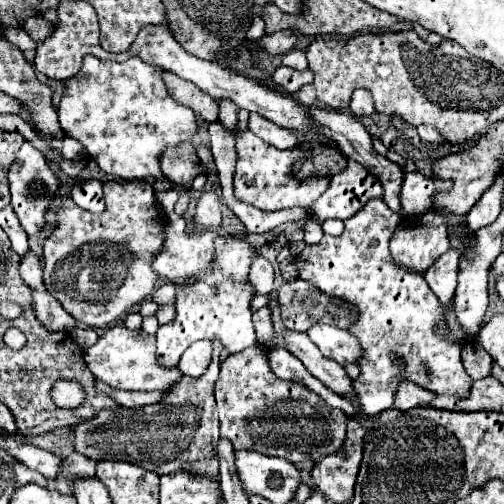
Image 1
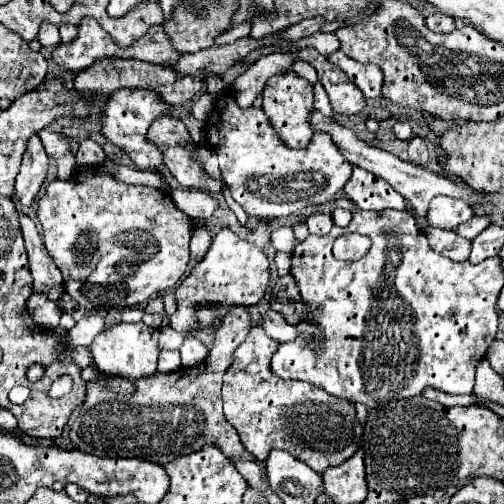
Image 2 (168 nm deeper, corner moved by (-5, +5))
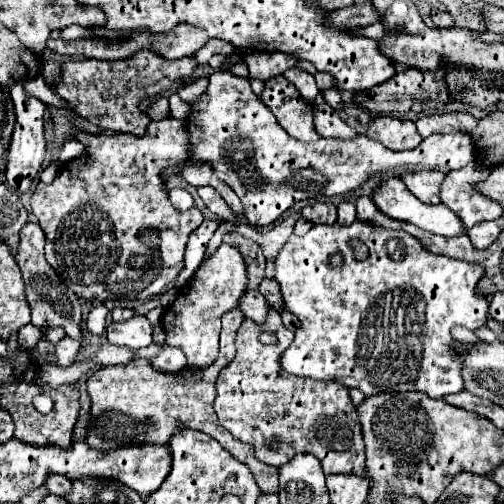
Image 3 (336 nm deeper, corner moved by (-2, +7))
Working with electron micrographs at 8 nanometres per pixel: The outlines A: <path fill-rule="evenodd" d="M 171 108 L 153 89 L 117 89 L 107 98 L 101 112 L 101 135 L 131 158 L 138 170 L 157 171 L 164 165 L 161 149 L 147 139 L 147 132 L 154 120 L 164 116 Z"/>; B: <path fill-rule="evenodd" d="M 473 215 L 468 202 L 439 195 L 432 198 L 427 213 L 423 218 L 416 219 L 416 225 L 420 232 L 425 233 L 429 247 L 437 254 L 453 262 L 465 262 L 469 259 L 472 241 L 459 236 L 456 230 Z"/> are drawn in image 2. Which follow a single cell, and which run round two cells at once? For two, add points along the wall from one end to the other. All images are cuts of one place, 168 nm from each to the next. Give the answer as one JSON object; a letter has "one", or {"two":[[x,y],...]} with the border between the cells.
{"A":"one","B":{"two":[[423,231],[428,227],[455,231]]}}

